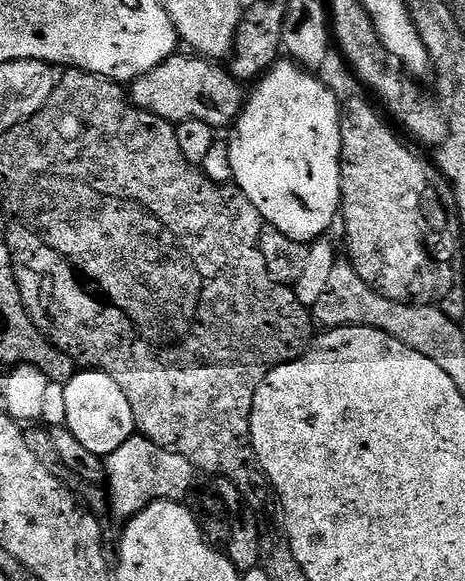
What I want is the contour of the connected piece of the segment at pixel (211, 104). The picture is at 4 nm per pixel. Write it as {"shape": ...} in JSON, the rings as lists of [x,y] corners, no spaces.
{"shape":[[[198,54],[186,55],[166,57],[161,66],[130,81],[131,103],[145,112],[154,112],[162,120],[200,120],[216,130],[222,130],[226,124],[227,127],[234,125],[245,103],[244,85],[236,80],[222,63]]]}

